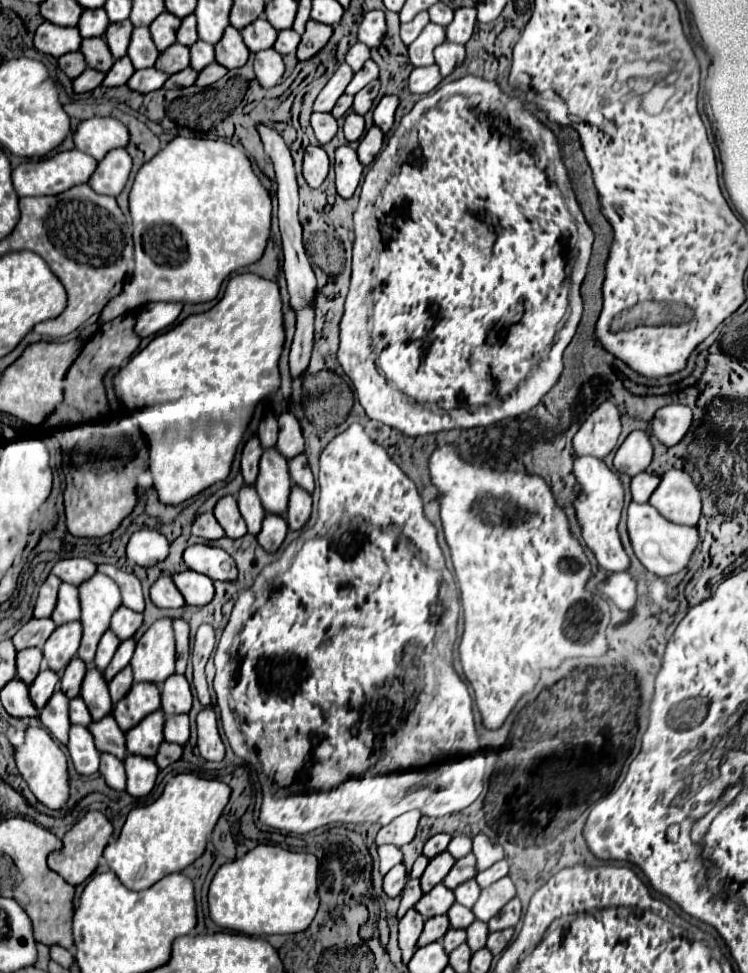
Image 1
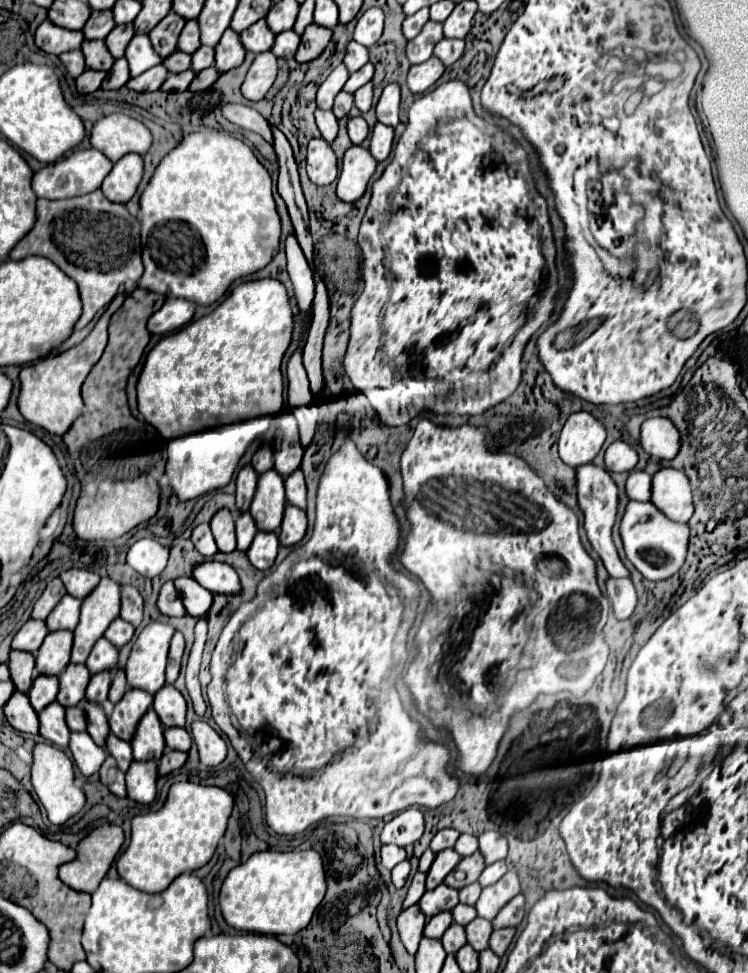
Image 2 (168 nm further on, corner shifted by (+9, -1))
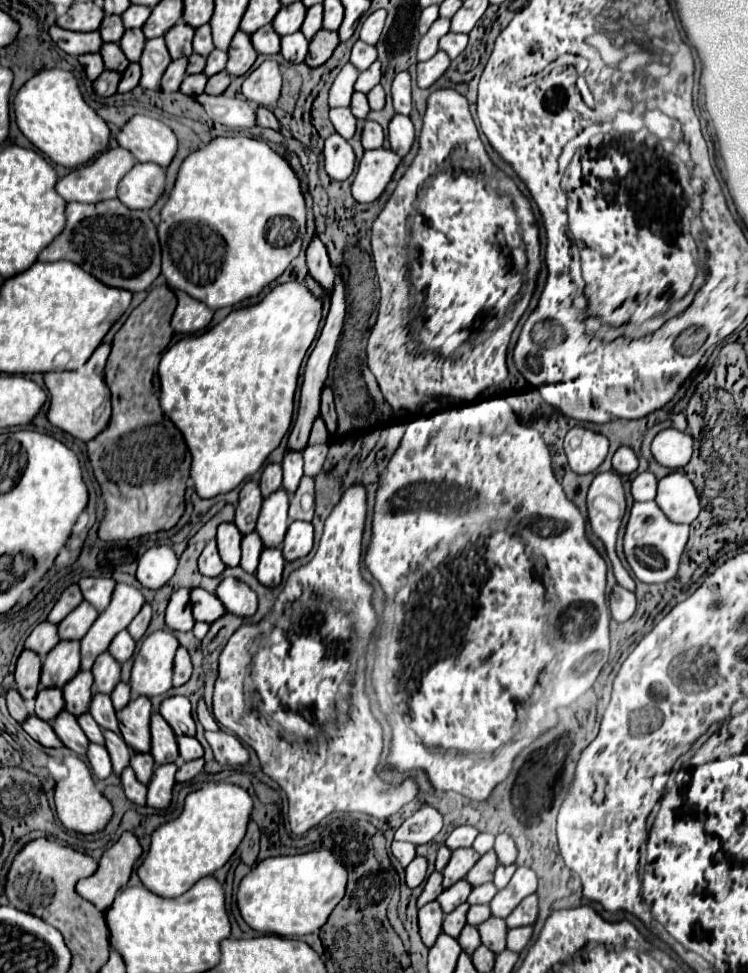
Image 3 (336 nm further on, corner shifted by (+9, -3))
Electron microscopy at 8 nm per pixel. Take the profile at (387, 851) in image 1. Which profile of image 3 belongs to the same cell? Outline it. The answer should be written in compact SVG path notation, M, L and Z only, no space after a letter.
M393 841L391 845L391 853L401 861L403 867L407 867L413 859L415 859L415 845L413 843L401 843L401 841Z

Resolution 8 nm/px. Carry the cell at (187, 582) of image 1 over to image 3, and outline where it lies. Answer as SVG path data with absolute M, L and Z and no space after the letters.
M191 589L191 607L195 621L203 623L213 623L227 613L225 605L205 589Z

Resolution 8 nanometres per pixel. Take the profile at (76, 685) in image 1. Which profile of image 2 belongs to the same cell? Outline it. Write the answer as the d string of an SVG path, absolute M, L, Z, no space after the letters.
M71 663L61 675L59 675L59 693L57 693L57 701L63 707L73 707L77 705L83 697L85 697L85 689L89 683L91 673L87 671L85 665L75 665Z

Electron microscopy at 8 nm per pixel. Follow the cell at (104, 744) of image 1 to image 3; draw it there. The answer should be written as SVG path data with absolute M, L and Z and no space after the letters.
M137 753L137 755L133 755L133 759L131 759L131 767L133 767L133 771L135 771L135 775L137 775L137 779L139 779L141 783L149 783L149 781L151 781L155 765L157 765L157 763L153 761L153 757L151 757L149 753Z

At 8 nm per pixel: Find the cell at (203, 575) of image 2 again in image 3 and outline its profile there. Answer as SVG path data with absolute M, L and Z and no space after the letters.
M227 577L219 583L217 587L217 597L219 601L225 605L225 609L237 617L253 617L255 611L257 611L257 593L241 583L239 579L233 579L233 577Z

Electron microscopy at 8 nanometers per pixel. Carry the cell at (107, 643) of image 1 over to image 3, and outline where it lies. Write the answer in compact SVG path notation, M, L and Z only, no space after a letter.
M101 653L101 657L97 657L97 661L93 665L93 677L95 677L93 691L111 695L113 687L119 683L121 665L109 653Z

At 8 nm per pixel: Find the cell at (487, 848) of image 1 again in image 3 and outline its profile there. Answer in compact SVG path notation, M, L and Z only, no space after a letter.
M507 833L497 835L495 853L497 853L501 865L513 865L517 861L517 845L515 845L515 839L509 837Z

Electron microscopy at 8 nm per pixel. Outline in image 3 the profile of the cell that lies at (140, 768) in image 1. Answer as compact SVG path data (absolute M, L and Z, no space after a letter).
M175 763L159 765L155 769L155 775L153 775L151 783L147 785L147 805L149 807L167 809L171 805L177 769L179 769L179 765L175 765Z

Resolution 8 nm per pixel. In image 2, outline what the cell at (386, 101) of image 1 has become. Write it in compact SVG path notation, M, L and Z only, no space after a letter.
M395 83L383 89L383 95L375 107L375 115L379 123L385 123L389 127L395 127L399 123L399 87Z

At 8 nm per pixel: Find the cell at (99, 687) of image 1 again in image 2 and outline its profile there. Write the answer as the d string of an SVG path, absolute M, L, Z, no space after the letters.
M85 699L85 701L81 701L81 707L87 715L87 733L93 737L93 741L99 747L105 747L105 737L109 735L109 725L107 725L107 715L103 711L103 705Z

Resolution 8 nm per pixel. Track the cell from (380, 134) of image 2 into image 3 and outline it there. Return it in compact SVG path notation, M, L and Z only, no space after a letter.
M395 115L393 121L389 123L387 133L389 133L391 149L393 149L397 155L405 157L405 155L411 151L413 141L415 141L415 125L413 125L411 117L407 117L407 115L405 115L405 117Z

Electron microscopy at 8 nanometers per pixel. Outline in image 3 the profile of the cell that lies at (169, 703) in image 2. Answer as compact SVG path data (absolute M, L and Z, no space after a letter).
M175 695L175 697L165 699L159 713L173 727L177 737L181 737L181 735L195 735L195 721L193 721L191 703L189 703L187 697Z

